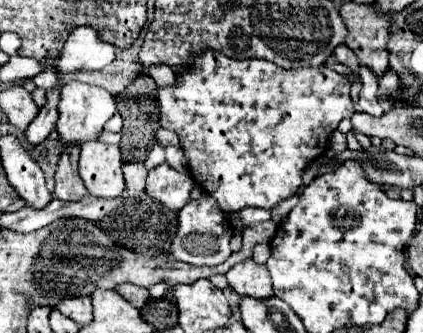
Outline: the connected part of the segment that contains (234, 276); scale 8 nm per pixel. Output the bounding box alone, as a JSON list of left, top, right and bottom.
[226,258,274,300]

